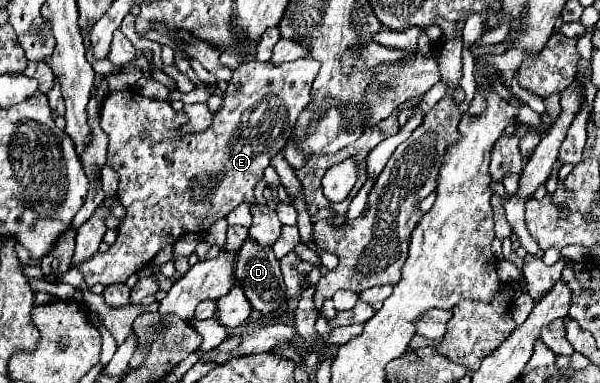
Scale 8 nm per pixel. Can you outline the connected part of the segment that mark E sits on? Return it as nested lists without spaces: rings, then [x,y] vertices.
[[[300,58],[294,62],[284,62],[274,66],[270,62],[242,62],[224,92],[224,102],[214,114],[208,130],[198,134],[180,134],[178,128],[185,124],[182,111],[175,111],[170,102],[152,100],[132,90],[110,92],[100,110],[100,126],[108,134],[108,162],[120,174],[118,200],[126,208],[122,226],[118,228],[118,238],[108,252],[96,252],[86,262],[78,264],[88,284],[116,284],[126,282],[128,276],[150,264],[158,250],[166,244],[174,244],[186,232],[204,232],[216,220],[226,218],[240,204],[254,202],[254,186],[262,180],[264,168],[270,164],[272,156],[278,154],[286,140],[292,136],[294,124],[310,102],[310,88],[318,74],[320,64],[312,58]]]

